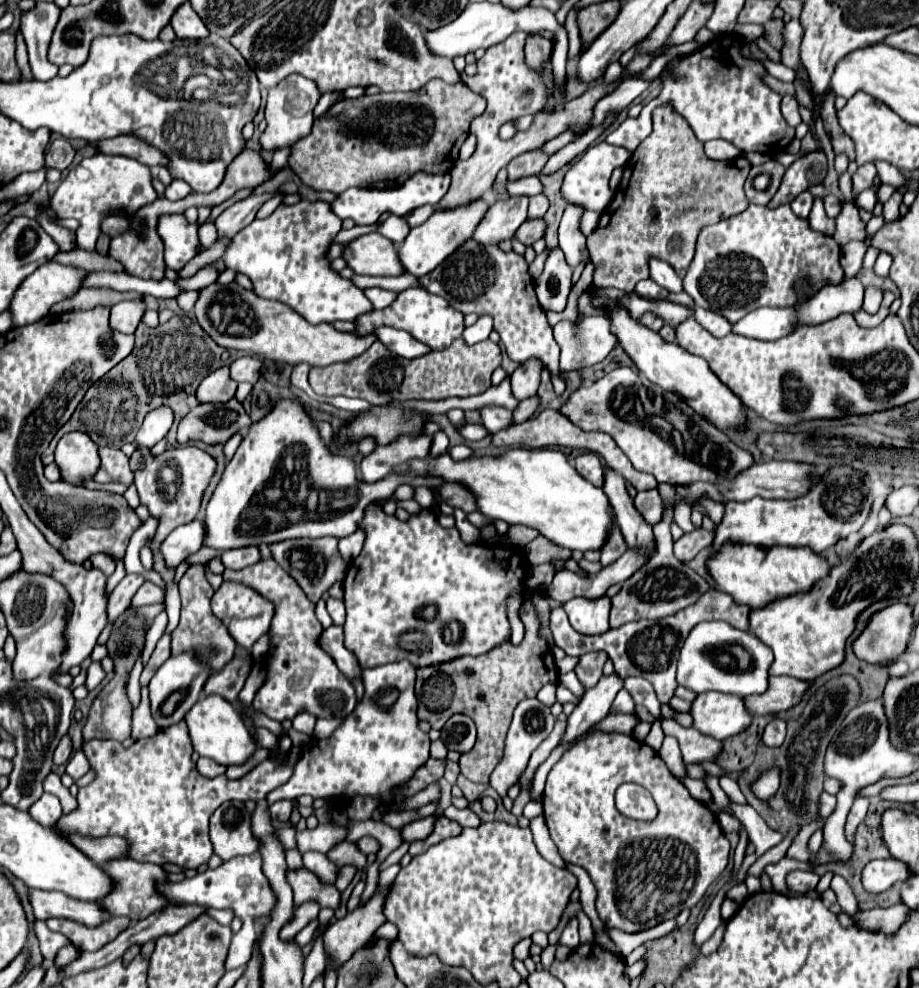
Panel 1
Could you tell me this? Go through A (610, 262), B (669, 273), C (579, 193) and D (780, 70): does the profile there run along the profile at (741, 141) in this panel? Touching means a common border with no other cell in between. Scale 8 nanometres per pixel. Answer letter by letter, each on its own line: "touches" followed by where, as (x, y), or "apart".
A: touches (678, 114)
B: apart
C: touches (618, 146)
D: touches (764, 66)

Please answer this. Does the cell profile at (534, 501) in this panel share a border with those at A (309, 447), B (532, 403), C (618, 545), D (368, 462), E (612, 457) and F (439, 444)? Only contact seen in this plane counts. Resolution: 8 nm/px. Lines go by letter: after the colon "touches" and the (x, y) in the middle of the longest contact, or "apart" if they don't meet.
A: touches (423, 475)
B: apart
C: touches (608, 539)
D: touches (413, 459)
E: touches (534, 448)
F: touches (439, 454)

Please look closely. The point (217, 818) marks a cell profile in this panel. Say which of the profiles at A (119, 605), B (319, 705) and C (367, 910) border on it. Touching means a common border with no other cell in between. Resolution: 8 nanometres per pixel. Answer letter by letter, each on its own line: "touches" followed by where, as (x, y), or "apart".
A: apart
B: apart
C: apart

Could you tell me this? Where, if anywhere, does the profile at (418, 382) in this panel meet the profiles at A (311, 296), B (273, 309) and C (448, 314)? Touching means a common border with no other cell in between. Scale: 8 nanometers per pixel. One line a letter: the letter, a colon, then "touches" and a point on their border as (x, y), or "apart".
A: apart
B: touches (347, 360)
C: touches (447, 346)

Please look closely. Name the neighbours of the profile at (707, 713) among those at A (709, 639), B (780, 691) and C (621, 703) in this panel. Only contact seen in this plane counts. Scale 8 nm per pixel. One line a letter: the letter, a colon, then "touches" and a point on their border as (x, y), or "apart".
A: touches (722, 693)
B: touches (747, 708)
C: apart

